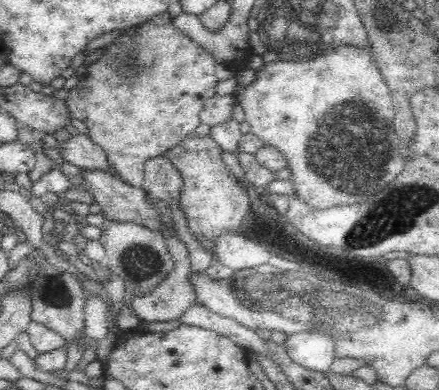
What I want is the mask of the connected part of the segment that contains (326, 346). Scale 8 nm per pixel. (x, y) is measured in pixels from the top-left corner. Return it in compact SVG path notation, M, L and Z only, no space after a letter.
M299 332L287 336L284 344L289 359L308 370L328 374L336 360L335 342L323 332Z

